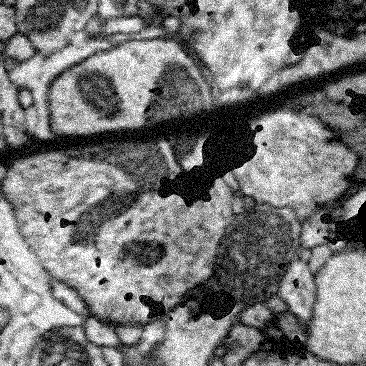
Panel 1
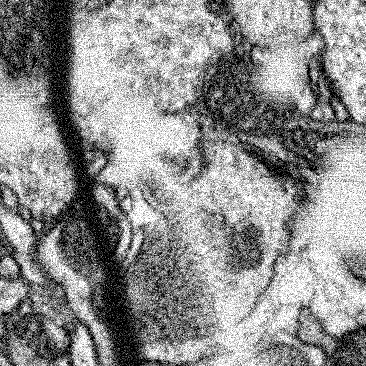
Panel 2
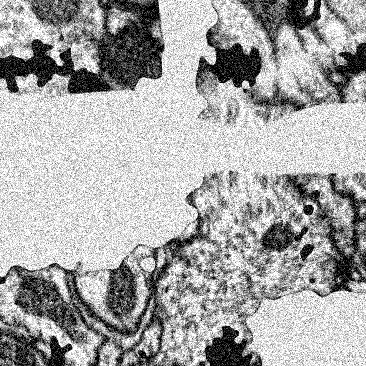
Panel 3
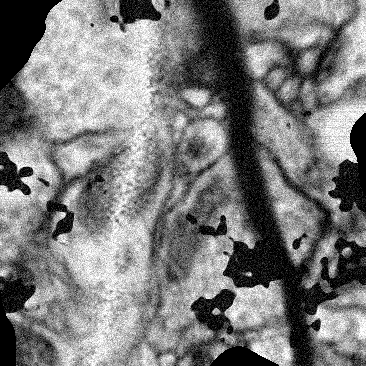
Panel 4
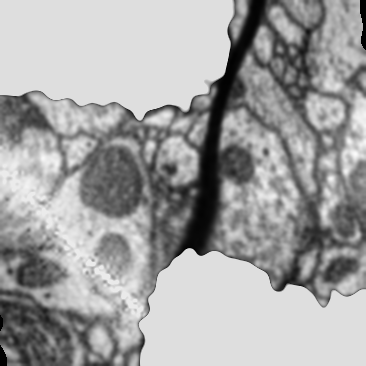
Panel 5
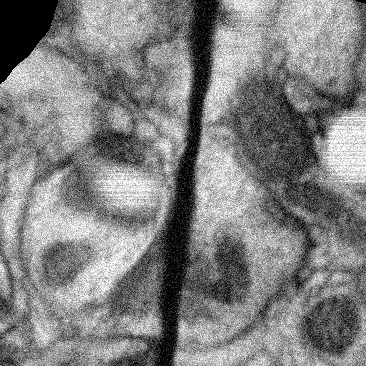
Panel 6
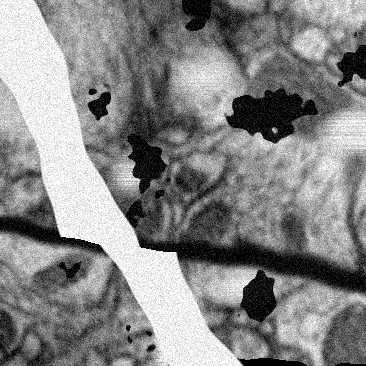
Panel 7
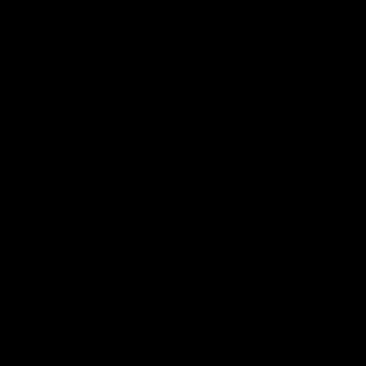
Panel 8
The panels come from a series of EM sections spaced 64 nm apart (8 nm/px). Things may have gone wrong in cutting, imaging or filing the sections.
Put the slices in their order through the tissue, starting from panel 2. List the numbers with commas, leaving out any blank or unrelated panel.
2, 6, 1, 7, 4, 5, 3

